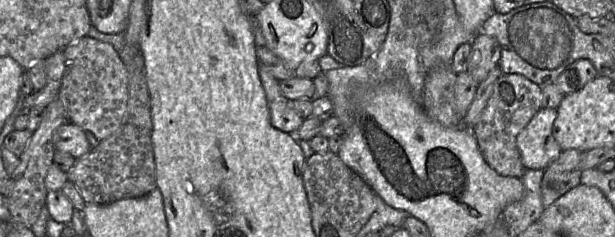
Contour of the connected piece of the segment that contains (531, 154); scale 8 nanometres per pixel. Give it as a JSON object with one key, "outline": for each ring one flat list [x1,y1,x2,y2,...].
{"outline":[[541,108,517,135,517,148,526,170,545,170,562,152,552,134,556,116,557,109]]}

